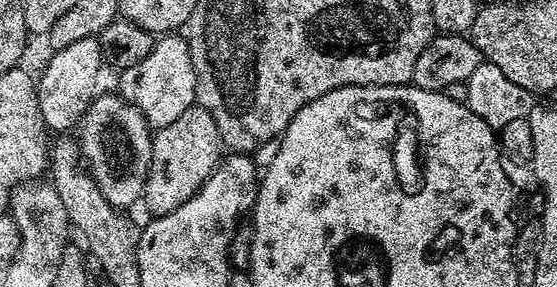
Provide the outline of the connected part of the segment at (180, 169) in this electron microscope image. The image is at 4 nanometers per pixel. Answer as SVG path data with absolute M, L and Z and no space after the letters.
M195 103L175 119L168 123L168 127L157 130L154 133L152 143L152 161L148 167L142 201L151 210L151 214L157 215L176 211L180 203L188 203L192 195L212 175L212 171L218 166L224 156L224 146L220 139L220 131L216 127L216 119L208 115L203 105Z

